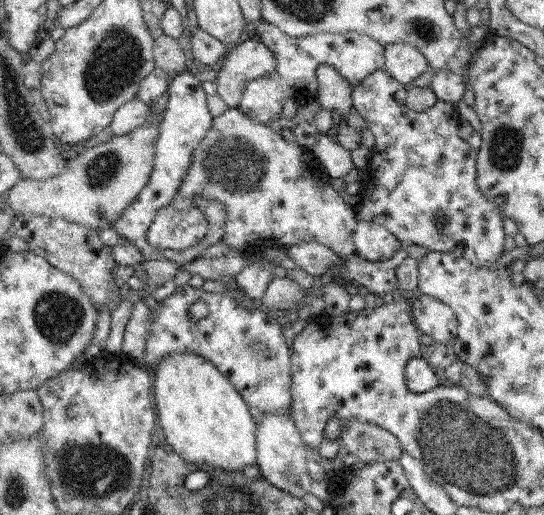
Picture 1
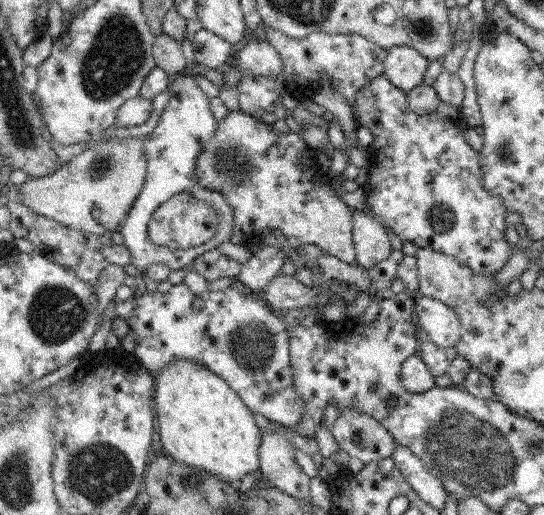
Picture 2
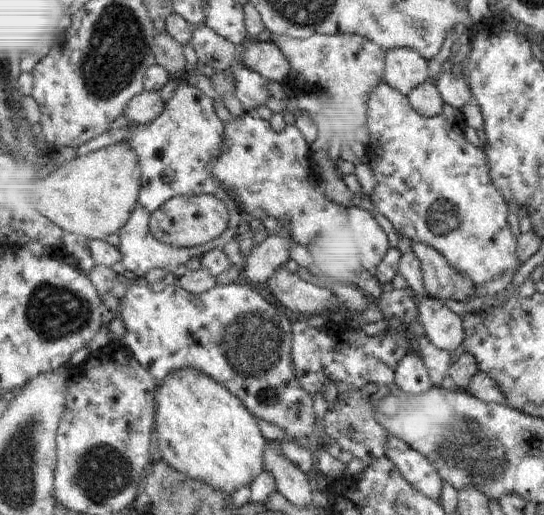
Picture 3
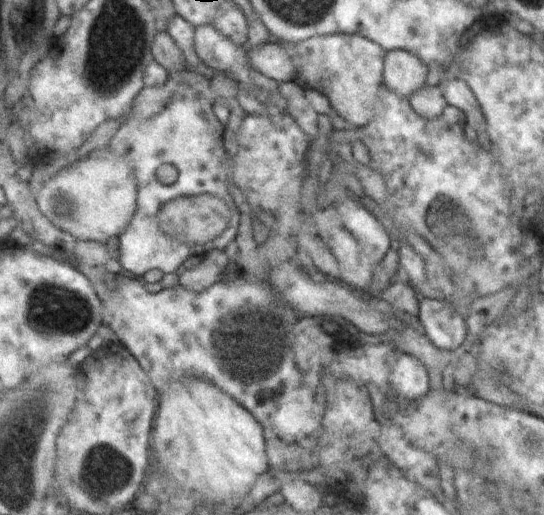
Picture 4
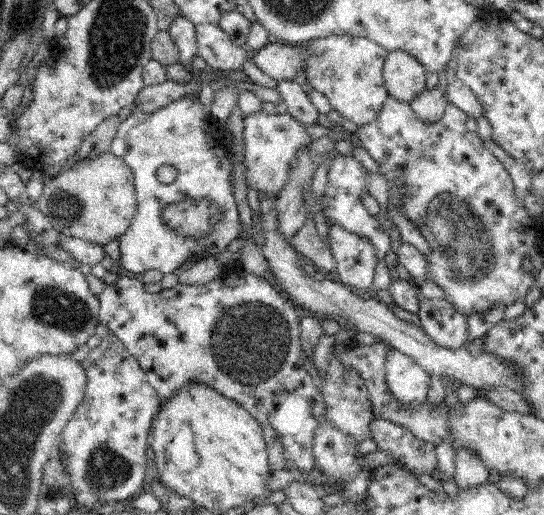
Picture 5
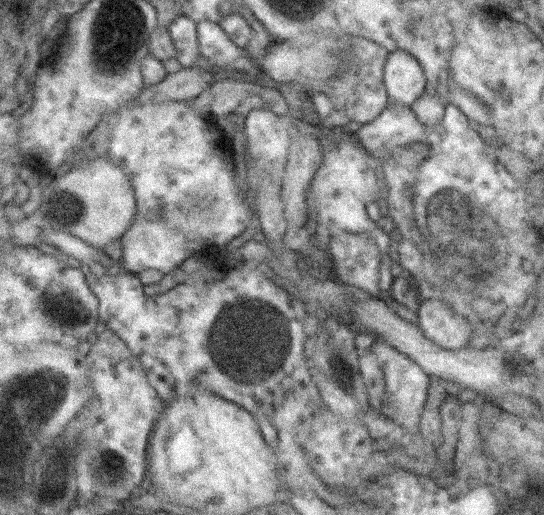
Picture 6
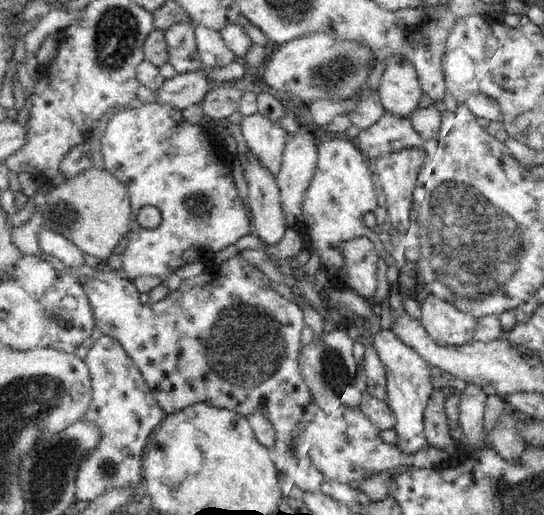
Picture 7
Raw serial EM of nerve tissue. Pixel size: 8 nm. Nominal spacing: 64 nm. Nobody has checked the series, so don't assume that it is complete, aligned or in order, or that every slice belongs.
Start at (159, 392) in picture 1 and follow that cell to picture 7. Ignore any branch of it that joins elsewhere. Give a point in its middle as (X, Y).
(204, 466)

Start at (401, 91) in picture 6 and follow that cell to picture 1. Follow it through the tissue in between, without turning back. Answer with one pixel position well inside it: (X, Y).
(407, 64)

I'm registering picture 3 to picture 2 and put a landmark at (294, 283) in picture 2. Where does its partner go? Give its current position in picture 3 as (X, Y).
(294, 283)

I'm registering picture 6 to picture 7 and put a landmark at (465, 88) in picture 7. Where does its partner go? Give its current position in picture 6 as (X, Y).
(469, 81)

